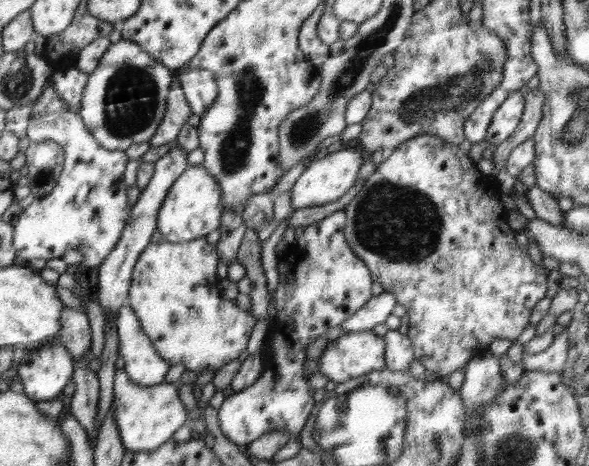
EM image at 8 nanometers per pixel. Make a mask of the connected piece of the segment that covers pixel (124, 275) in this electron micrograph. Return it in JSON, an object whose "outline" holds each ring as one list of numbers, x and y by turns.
{"outline":[[176,144,154,163,154,174,145,190,141,192,139,200,131,207,131,217,125,224,123,235,120,237,116,248,108,255,104,263,99,266,97,281,97,303,103,308,106,315,118,315,128,299,129,286,131,285,133,268,141,252,151,243,151,236,156,231,156,221,160,203,165,201,167,191,173,187,178,177,189,167,187,152]]}

